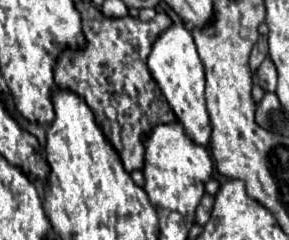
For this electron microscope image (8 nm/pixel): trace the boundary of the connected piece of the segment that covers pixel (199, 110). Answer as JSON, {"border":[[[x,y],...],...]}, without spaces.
{"border":[[[173,22],[173,26],[155,40],[147,64],[149,64],[149,72],[153,74],[163,96],[173,108],[185,134],[195,144],[207,146],[209,136],[211,136],[211,122],[209,122],[209,114],[205,108],[205,74],[203,74],[203,64],[197,54],[191,32],[185,30],[181,22]]]}

